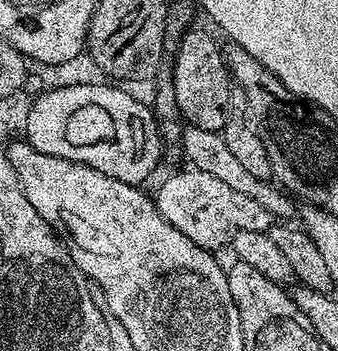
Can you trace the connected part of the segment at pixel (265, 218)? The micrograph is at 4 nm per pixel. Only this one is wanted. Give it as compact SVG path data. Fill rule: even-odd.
M188 169L177 171L170 179L165 179L157 187L155 202L159 213L183 237L191 237L195 245L204 251L220 252L220 247L230 242L237 231L263 231L268 232L274 226L275 217L259 201L253 201L244 193L235 193L224 181L211 177L211 173Z

